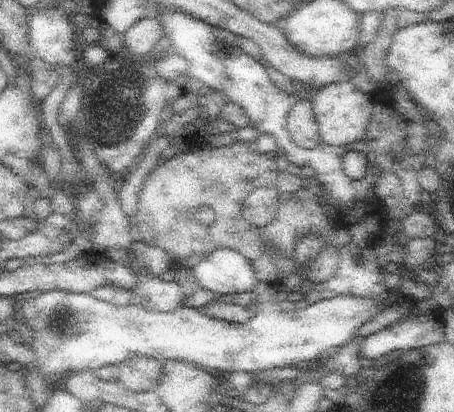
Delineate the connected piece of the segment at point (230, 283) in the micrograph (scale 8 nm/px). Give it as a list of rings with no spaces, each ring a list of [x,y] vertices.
[[[217,248],[194,268],[193,287],[212,290],[218,295],[240,294],[256,288],[259,278],[250,261],[236,250]]]

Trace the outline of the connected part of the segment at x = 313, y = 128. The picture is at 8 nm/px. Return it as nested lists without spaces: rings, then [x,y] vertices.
[[[310,100],[295,101],[290,109],[287,123],[289,135],[302,148],[313,149],[323,142]]]

